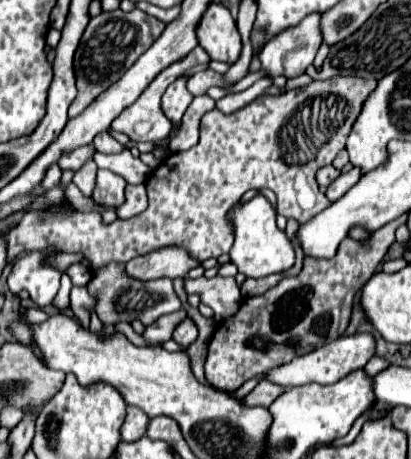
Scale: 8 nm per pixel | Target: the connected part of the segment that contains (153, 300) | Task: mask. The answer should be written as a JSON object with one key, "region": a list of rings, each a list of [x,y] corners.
{"region":[[[112,264],[110,268],[102,268],[92,274],[92,280],[88,282],[88,290],[92,296],[98,298],[96,304],[96,314],[104,324],[114,324],[114,322],[132,322],[132,320],[142,320],[142,324],[152,324],[158,320],[158,316],[172,314],[182,308],[180,298],[176,292],[172,294],[172,280],[170,278],[158,278],[150,282],[136,282],[126,276],[124,264]]]}

